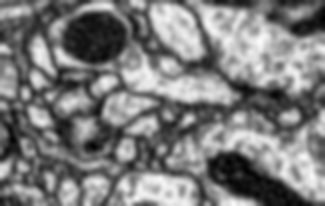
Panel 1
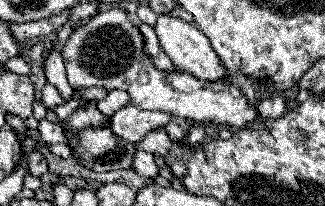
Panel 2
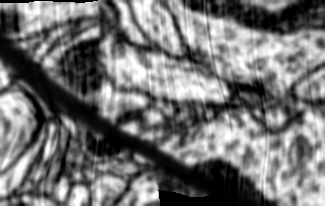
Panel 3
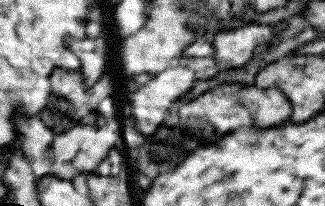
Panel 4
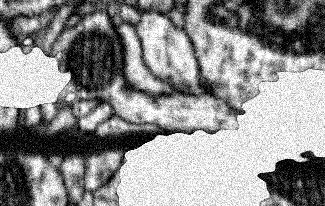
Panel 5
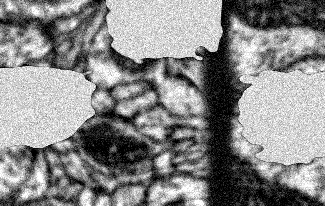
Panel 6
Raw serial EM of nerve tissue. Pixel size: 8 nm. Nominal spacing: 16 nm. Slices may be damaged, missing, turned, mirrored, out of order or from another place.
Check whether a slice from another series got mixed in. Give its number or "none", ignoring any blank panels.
4

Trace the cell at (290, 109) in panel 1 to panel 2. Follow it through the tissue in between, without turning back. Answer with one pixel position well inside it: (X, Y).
(274, 107)

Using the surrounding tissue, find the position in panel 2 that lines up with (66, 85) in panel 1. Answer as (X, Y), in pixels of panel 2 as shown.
(78, 102)

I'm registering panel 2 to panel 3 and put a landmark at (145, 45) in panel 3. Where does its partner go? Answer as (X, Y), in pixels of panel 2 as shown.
(173, 70)

